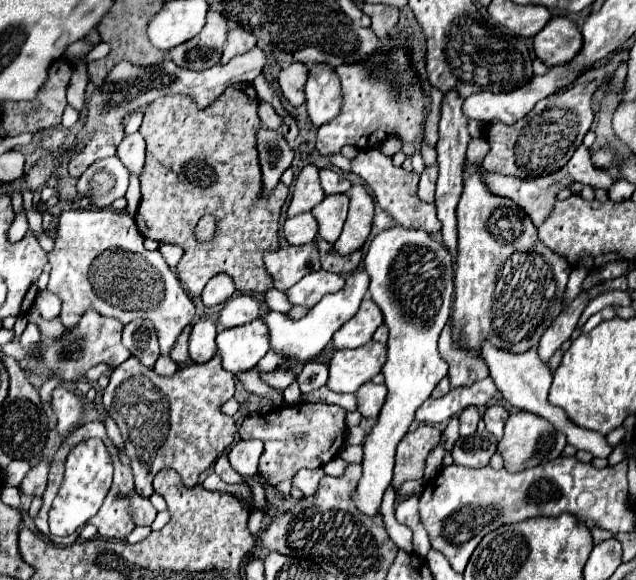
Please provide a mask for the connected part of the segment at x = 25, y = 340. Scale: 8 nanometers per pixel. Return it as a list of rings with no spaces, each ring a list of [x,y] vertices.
[[[28,323],[28,327],[24,329],[24,333],[20,337],[20,343],[22,343],[22,347],[28,349],[34,341],[40,341],[40,331],[38,331],[38,327],[34,323]]]

